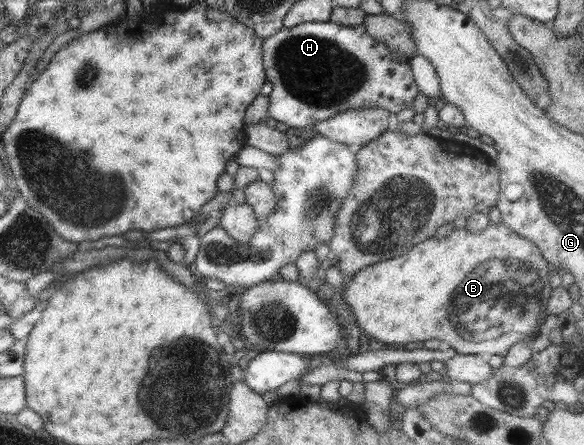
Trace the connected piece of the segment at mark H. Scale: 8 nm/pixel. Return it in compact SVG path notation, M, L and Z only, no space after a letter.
M328 19L326 22L302 22L291 28L282 27L262 40L261 60L265 81L272 86L268 95L269 117L296 129L312 126L346 109L378 107L389 113L398 113L410 108L410 103L418 95L408 57L405 56L404 60L402 55L400 61L392 59L392 51L386 48L386 44L366 34L362 24L345 26Z

